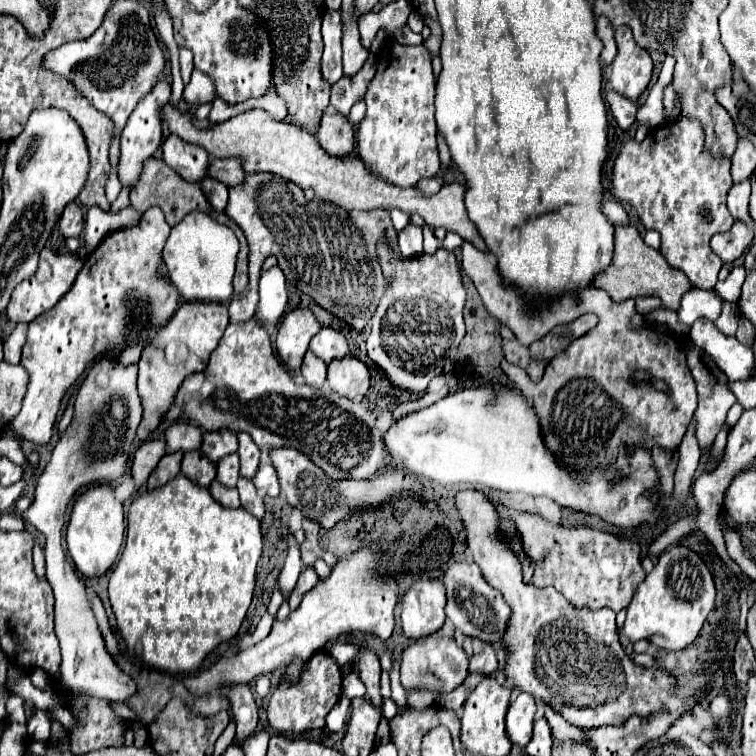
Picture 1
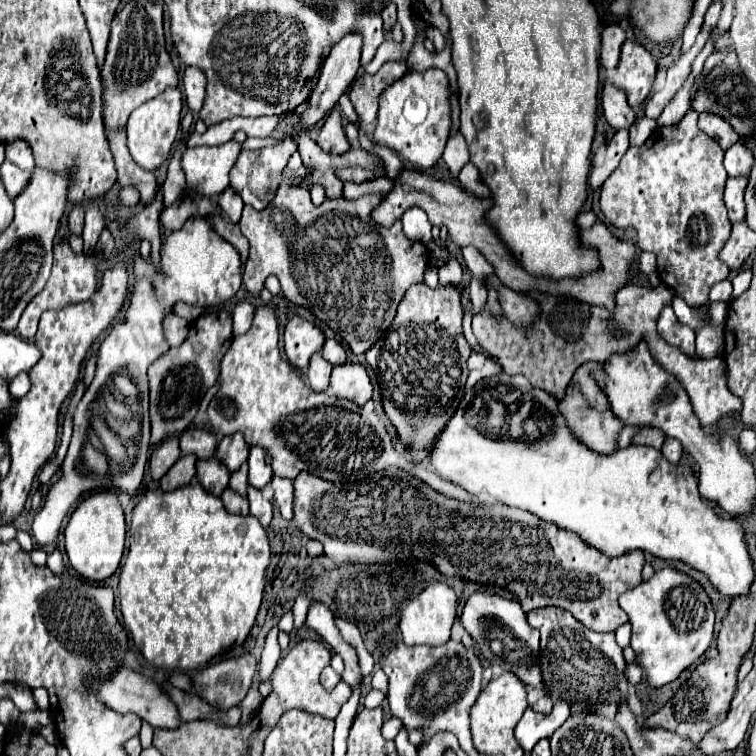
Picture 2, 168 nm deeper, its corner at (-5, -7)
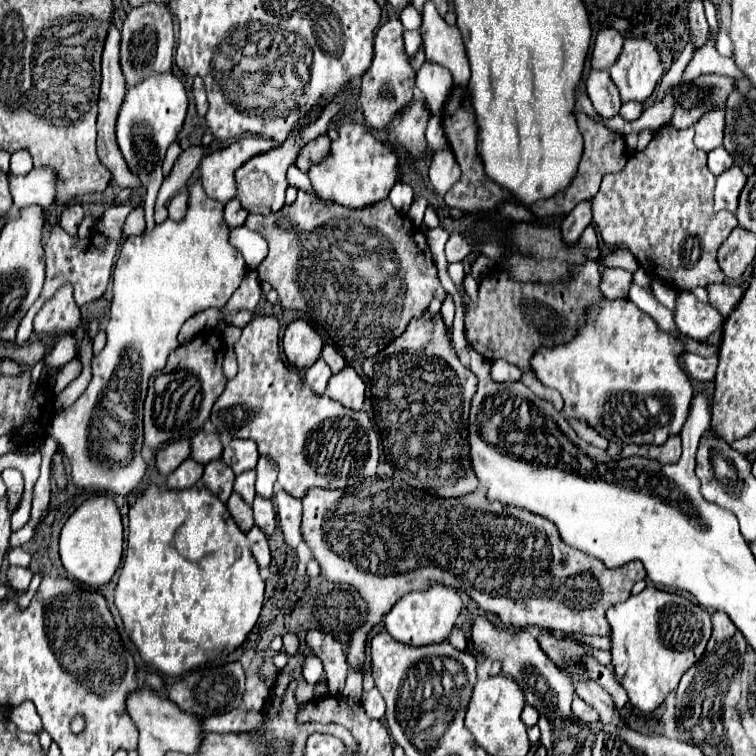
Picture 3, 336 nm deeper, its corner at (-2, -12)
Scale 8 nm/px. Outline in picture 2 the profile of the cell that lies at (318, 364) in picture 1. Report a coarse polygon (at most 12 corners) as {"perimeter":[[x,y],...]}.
{"perimeter":[[314,353],[308,383],[314,391],[326,391],[332,365]]}

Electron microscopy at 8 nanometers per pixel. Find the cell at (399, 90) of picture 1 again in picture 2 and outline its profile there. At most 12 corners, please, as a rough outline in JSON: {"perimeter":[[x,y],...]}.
{"perimeter":[[440,69],[382,93],[374,143],[430,169],[450,127]]}

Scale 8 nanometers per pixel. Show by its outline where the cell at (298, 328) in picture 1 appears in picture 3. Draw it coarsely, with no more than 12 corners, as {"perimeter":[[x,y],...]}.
{"perimeter":[[293,320],[283,336],[289,364],[305,370],[321,356],[323,340]]}

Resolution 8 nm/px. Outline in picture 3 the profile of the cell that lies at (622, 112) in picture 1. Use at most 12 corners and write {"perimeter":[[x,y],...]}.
{"perimeter":[[591,70],[587,96],[603,118],[619,114],[619,90],[607,70]]}

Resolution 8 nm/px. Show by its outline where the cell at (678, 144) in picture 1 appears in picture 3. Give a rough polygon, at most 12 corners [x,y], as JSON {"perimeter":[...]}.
{"perimeter":[[661,126],[603,176],[593,222],[679,292],[721,284],[693,128]]}

